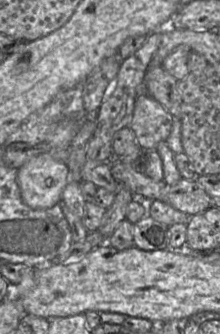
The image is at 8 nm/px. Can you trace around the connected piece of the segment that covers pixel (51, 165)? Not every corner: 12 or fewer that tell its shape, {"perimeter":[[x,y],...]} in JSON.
{"perimeter":[[39,154],[17,170],[22,201],[58,204],[67,164]]}

